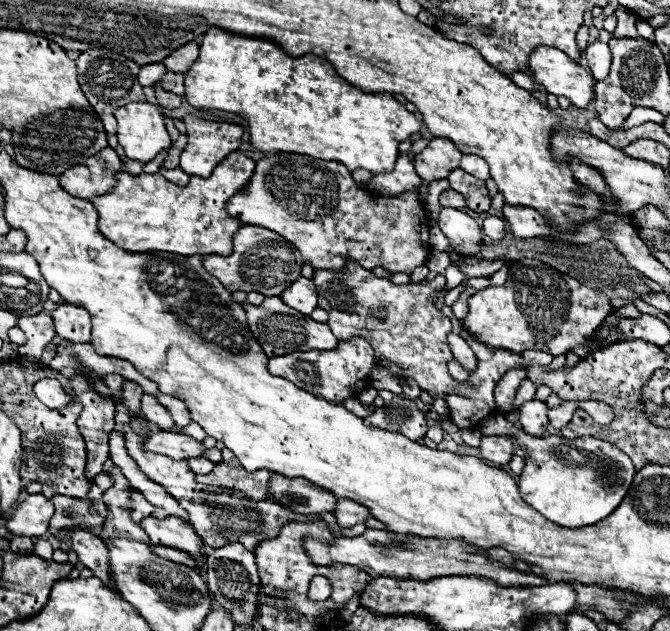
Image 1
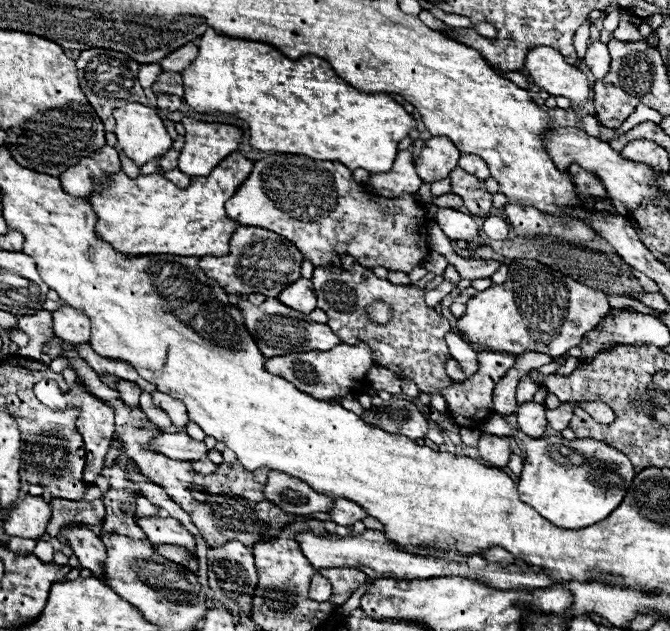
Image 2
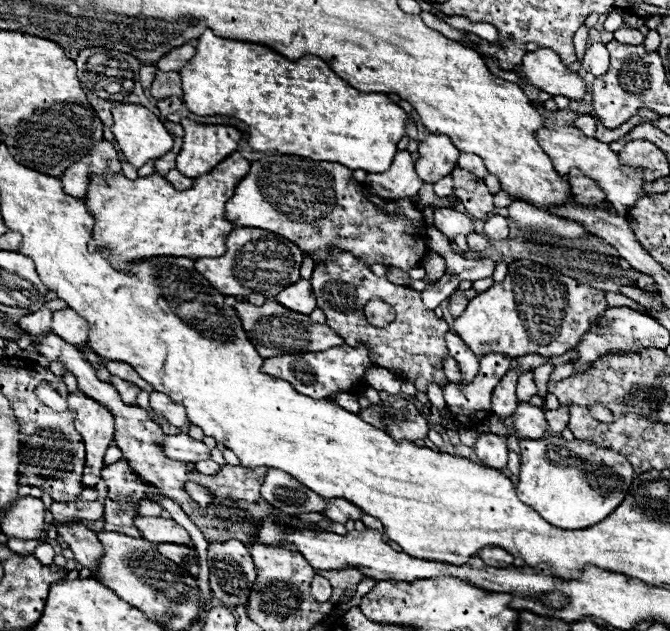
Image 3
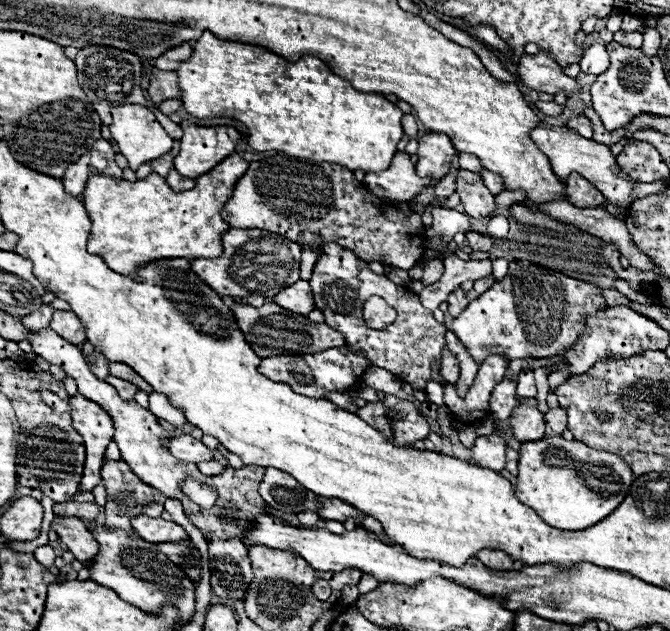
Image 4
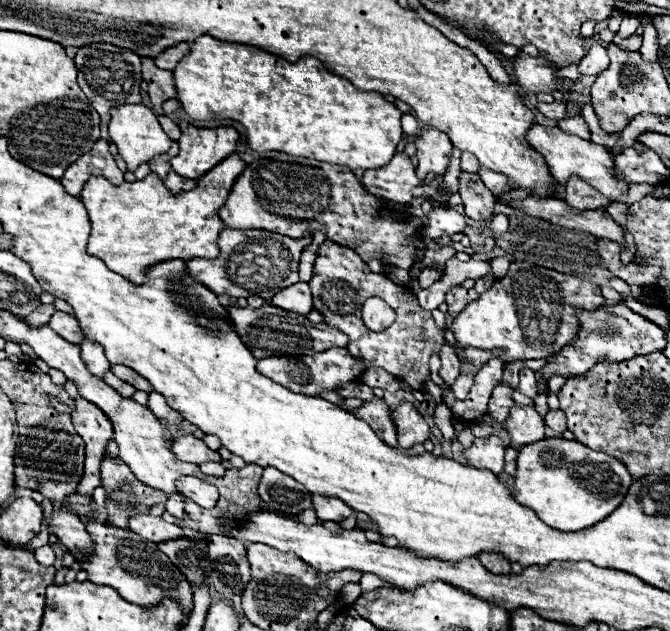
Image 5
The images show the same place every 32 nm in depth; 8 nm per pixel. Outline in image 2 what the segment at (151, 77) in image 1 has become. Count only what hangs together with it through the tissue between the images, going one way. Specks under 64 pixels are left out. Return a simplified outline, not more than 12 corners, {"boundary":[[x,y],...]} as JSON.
{"boundary":[[158,64],[140,66],[138,82],[150,88],[162,70]]}

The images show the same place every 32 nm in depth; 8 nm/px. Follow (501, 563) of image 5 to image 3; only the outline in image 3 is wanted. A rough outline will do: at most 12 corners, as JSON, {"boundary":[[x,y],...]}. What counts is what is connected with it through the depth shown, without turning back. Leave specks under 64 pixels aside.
{"boundary":[[484,548],[478,552],[488,566],[510,568],[514,558],[502,548]]}

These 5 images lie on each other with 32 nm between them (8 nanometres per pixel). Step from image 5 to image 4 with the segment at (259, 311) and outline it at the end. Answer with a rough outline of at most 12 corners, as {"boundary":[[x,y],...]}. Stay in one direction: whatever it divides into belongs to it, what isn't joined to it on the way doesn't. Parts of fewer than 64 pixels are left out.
{"boundary":[[230,310],[260,358],[346,346],[328,324],[280,310]]}

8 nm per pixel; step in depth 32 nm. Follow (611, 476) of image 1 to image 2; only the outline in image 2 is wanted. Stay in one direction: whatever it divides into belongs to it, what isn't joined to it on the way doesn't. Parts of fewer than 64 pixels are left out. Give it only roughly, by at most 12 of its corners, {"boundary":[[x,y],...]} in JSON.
{"boundary":[[516,437],[520,500],[560,528],[610,516],[636,476],[590,438]]}

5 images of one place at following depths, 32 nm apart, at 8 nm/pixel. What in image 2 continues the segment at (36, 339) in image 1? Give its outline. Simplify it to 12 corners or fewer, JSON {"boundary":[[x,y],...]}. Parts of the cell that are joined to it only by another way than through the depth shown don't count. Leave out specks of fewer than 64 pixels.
{"boundary":[[38,310],[22,316],[18,328],[30,344],[20,356],[40,360],[40,348],[48,340],[52,312]]}

